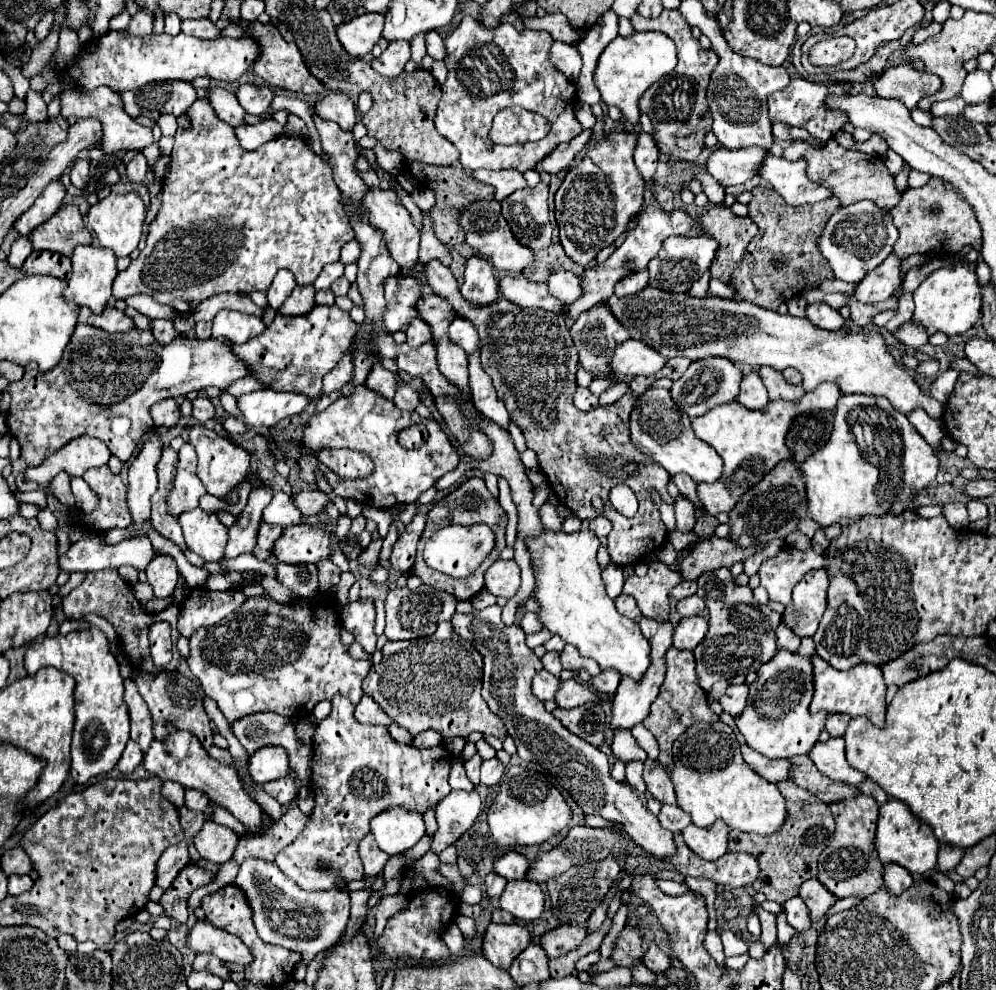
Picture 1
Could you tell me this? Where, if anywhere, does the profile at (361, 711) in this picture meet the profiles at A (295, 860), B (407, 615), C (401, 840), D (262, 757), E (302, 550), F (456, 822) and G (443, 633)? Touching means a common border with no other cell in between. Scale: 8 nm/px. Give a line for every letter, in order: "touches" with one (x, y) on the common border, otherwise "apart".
A: touches (364, 723)
B: apart
C: apart
D: apart
E: apart
F: apart
G: touches (379, 706)

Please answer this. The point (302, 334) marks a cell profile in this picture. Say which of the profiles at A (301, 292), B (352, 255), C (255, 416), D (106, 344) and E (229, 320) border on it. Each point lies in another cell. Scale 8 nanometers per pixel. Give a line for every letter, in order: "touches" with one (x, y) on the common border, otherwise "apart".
A: touches (297, 314)
B: apart
C: touches (291, 391)
D: touches (238, 359)
E: touches (249, 339)

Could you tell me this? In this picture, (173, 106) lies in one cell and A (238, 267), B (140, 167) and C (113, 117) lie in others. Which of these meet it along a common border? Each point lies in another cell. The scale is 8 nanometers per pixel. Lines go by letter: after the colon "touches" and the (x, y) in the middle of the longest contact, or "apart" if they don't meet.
A: touches (190, 105)
B: apart
C: touches (124, 109)

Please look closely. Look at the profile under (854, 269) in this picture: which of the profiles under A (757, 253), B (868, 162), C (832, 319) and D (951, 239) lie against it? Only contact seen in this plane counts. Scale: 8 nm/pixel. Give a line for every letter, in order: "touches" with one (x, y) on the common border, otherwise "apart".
A: touches (817, 246)
B: touches (869, 201)
C: apart
D: touches (897, 231)

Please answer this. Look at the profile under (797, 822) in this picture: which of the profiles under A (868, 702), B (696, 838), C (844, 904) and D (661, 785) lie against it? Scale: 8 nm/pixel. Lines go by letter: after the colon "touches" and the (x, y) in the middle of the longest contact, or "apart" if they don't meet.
A: apart
B: touches (726, 840)
C: apart
D: apart

